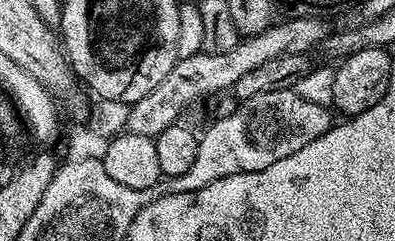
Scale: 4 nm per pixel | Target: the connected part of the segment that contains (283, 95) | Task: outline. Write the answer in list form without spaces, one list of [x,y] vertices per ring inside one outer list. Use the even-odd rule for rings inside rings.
[[[293,88],[259,92],[259,96],[244,99],[230,114],[207,127],[205,135],[198,137],[195,164],[191,164],[183,176],[168,179],[168,189],[175,194],[195,192],[223,176],[255,172],[275,164],[275,160],[287,160],[287,156],[299,152],[299,148],[311,144],[311,140],[319,140],[323,132],[335,125],[335,118],[329,113],[330,107],[303,100]]]

